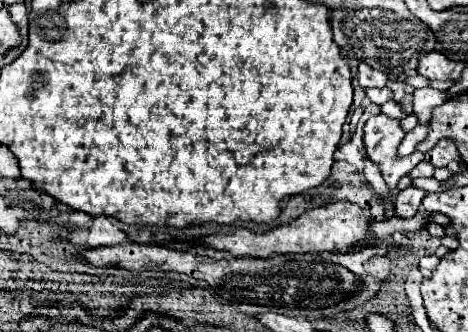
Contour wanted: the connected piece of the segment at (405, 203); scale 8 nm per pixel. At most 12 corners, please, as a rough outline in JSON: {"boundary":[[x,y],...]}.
{"boundary":[[407,186],[395,198],[395,216],[415,216],[425,192]]}

